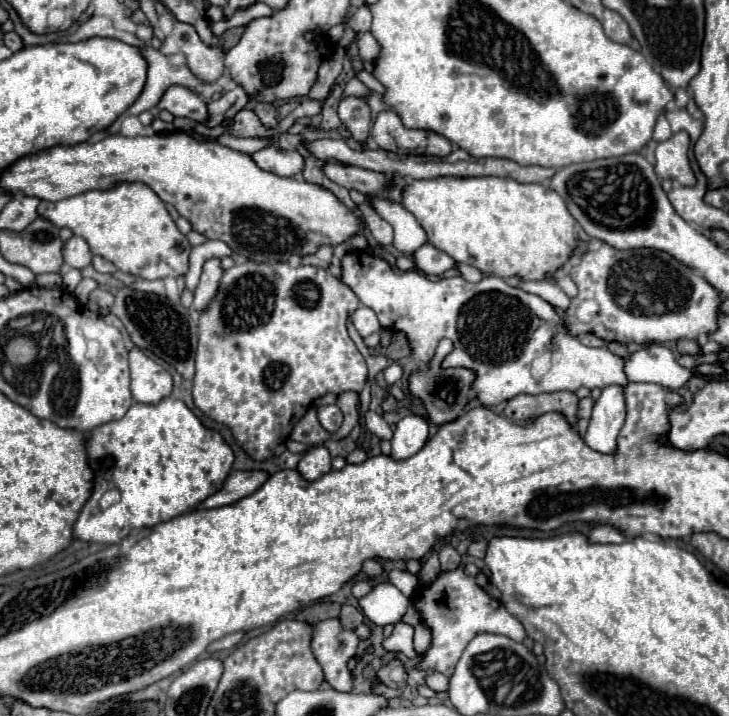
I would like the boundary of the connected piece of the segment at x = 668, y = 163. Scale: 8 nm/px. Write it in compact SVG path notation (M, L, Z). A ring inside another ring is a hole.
M676 132L672 138L664 140L656 148L656 174L660 178L670 178L682 186L694 186L696 176L688 158L690 136L688 132Z

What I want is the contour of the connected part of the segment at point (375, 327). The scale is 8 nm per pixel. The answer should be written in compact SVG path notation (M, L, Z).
M358 306L354 312L352 312L352 324L356 326L356 330L360 332L362 338L370 336L372 332L378 332L382 326L374 314L374 310L370 310L368 306Z

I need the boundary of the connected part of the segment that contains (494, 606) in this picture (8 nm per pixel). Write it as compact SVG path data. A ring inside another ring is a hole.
M462 568L440 572L428 586L420 584L412 596L414 608L420 612L422 622L430 628L432 642L418 664L418 670L436 670L444 676L454 674L454 666L464 652L466 644L480 632L488 634L504 634L516 642L522 642L526 632L524 626L504 608L500 600L494 600L484 592L482 586L476 584L474 578L466 576Z

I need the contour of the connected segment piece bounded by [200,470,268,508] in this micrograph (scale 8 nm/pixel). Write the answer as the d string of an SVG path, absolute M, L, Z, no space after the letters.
M258 470L258 472L230 472L226 482L222 484L222 488L216 494L202 500L200 508L220 508L226 504L234 504L240 498L258 490L266 482L266 478L268 478L268 474L262 470Z

